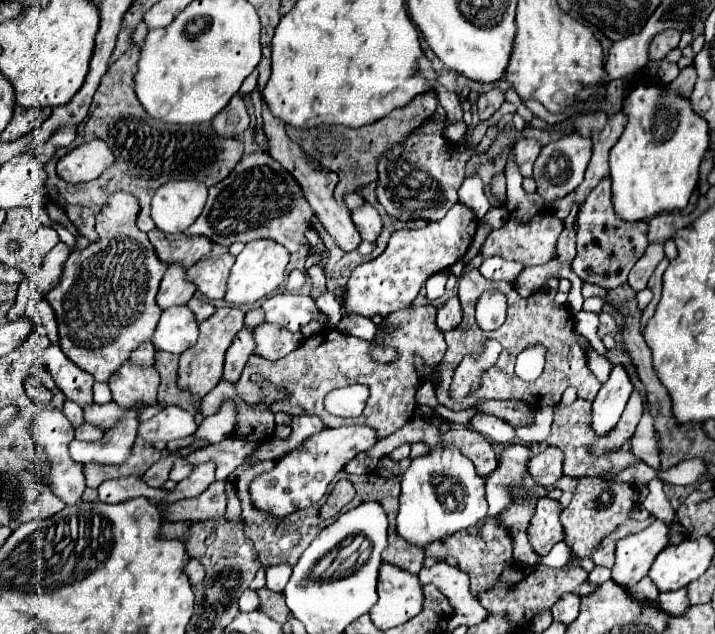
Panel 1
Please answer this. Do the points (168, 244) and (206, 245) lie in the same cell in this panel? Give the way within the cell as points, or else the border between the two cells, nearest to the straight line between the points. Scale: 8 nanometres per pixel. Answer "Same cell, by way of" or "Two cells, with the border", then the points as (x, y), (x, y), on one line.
Same cell, by way of (187, 244)

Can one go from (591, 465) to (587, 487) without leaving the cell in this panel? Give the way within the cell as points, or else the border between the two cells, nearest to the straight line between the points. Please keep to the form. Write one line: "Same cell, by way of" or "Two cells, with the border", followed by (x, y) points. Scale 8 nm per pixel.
Two cells, with the border (579, 478), (594, 476), (613, 479)

